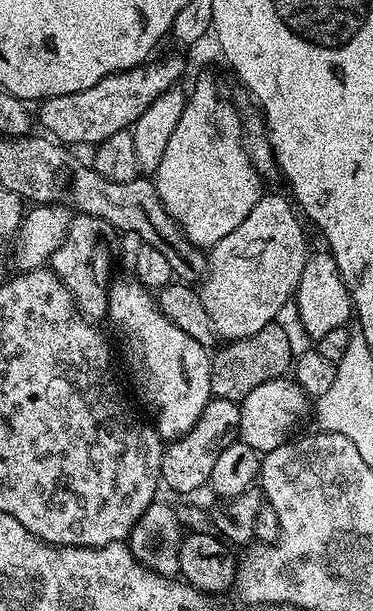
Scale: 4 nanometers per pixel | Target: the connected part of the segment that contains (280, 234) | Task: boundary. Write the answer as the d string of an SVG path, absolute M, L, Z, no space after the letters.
M262 194L243 225L231 229L223 241L208 248L207 270L199 290L203 309L207 309L207 317L222 340L259 333L263 325L276 320L279 309L290 304L297 294L307 258L305 231L294 204L282 195Z

